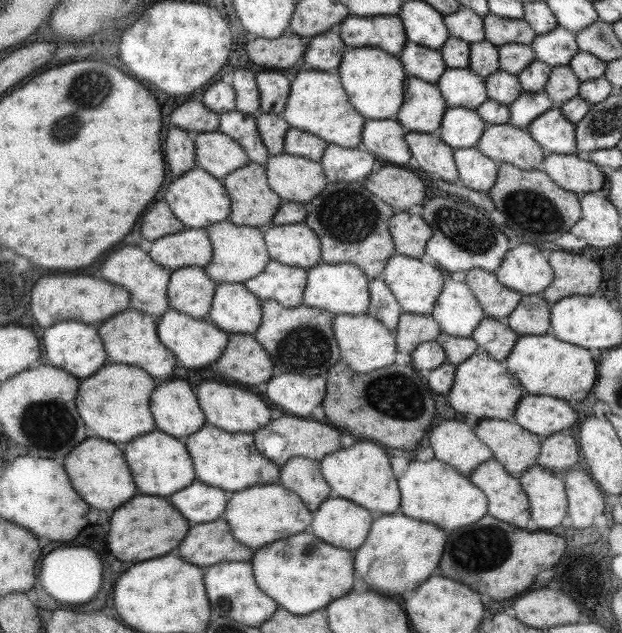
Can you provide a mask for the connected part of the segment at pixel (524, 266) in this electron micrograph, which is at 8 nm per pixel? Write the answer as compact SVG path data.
M528 242L508 250L494 275L502 286L529 295L540 294L552 282L553 270L536 244Z

